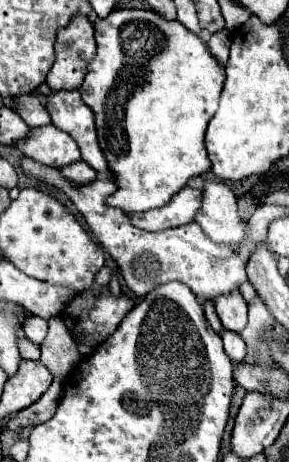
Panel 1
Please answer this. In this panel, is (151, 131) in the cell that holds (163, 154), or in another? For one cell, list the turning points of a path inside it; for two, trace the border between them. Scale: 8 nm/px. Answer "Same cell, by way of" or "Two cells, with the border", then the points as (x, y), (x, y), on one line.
Same cell, by way of (158, 143)

